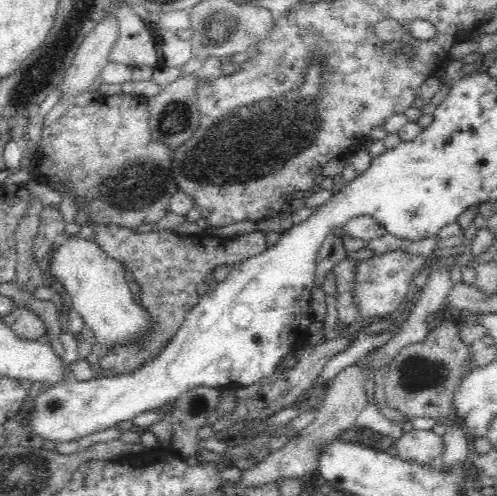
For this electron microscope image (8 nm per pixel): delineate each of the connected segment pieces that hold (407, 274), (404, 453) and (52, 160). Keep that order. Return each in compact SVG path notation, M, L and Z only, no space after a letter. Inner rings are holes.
M405 248L385 252L381 255L370 256L367 260L355 265L355 282L353 283L353 298L359 309L359 316L364 320L379 320L391 318L399 313L404 306L410 290L410 282L420 272L430 258L414 255Z
M407 429L394 443L394 448L390 450L392 454L424 467L430 466L430 463L442 454L442 437L435 434L432 429L427 431Z
M124 92L111 95L102 94L95 99L91 104L87 106L78 106L73 104L70 106L61 117L58 117L54 123L48 127L44 127L41 130L41 149L42 152L36 156L34 162L40 164L39 172L46 176L51 186L56 186L60 182L67 182L69 186L72 186L71 194L73 198L81 198L83 204L85 204L85 211L77 212L76 221L81 225L86 225L86 222L98 222L104 225L118 225L126 228L136 229L141 224L154 225L158 220L164 218L169 211L169 202L171 196L178 191L178 187L172 179L172 172L170 172L170 158L172 158L173 149L162 142L152 141L150 139L150 131L148 131L148 107L146 107L146 99L138 95L126 94Z

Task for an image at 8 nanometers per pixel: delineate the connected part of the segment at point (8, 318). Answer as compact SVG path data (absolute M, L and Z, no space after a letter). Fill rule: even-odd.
M20 306L3 316L4 323L25 340L43 340L46 336L44 321L34 311Z

